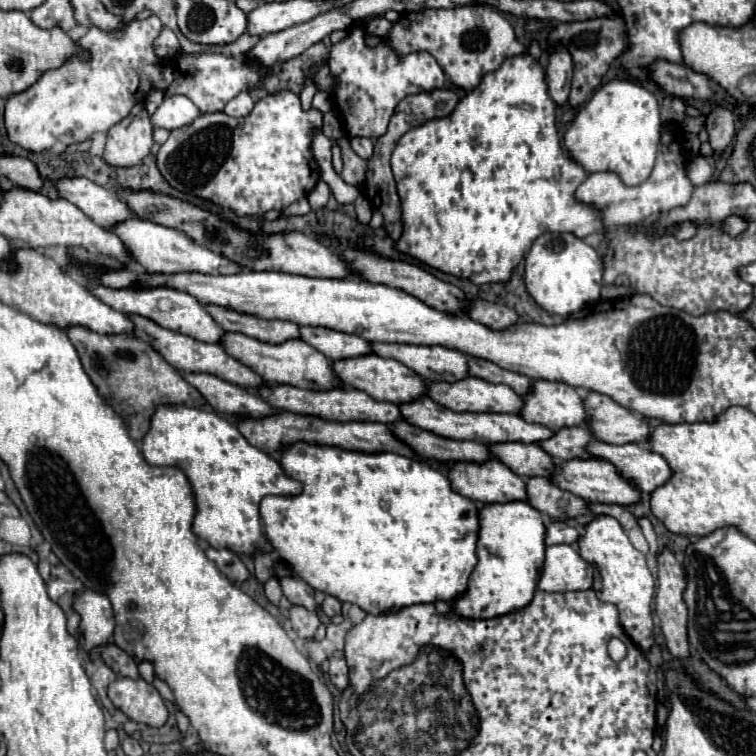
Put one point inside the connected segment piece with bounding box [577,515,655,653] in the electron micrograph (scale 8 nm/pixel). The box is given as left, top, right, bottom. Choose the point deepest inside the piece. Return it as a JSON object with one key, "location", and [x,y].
{"location":[624,579]}

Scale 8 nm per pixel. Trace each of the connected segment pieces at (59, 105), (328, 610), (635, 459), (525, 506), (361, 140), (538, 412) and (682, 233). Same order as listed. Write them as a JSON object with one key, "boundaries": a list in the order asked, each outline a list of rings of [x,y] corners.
{"boundaries":[[[[151,15],[149,19],[143,19],[143,21],[131,21],[127,25],[127,31],[123,31],[123,35],[111,35],[97,27],[89,29],[87,35],[79,39],[79,45],[87,47],[91,51],[91,55],[93,55],[91,61],[83,61],[83,59],[75,57],[69,63],[65,63],[63,67],[59,67],[55,71],[47,71],[27,91],[17,93],[7,99],[7,105],[5,105],[7,137],[27,151],[41,153],[41,151],[51,149],[55,143],[63,143],[63,145],[81,143],[85,139],[91,139],[91,135],[97,131],[109,131],[109,127],[119,123],[119,119],[123,119],[123,115],[129,115],[129,111],[135,103],[145,99],[145,95],[149,93],[151,87],[161,87],[167,95],[181,93],[181,95],[189,97],[199,107],[201,113],[213,113],[213,111],[223,111],[227,101],[231,101],[235,95],[239,95],[245,89],[249,91],[249,89],[257,87],[263,79],[263,69],[245,57],[225,57],[221,53],[213,53],[213,55],[183,55],[183,53],[179,53],[173,57],[173,61],[167,63],[167,61],[159,59],[151,49],[151,41],[159,37],[159,31],[161,31],[161,21],[157,15]]],[[[327,595],[325,601],[321,603],[321,609],[323,609],[323,613],[325,613],[327,617],[339,615],[339,613],[341,613],[341,601],[335,599],[335,597],[331,597],[331,595]]],[[[593,441],[591,447],[587,447],[591,455],[615,463],[623,475],[631,475],[639,487],[643,487],[643,493],[651,493],[663,483],[667,483],[673,475],[669,463],[655,451],[649,451],[649,447],[639,443],[627,443],[627,445],[609,445],[603,441]]],[[[509,501],[509,503],[491,503],[485,505],[479,513],[479,539],[477,539],[477,565],[469,577],[469,587],[463,595],[459,595],[451,605],[453,611],[465,619],[493,619],[513,611],[527,607],[535,595],[537,581],[541,575],[543,559],[545,559],[545,523],[541,513],[525,501]]],[[[351,137],[349,143],[351,143],[351,149],[359,157],[363,157],[363,159],[371,157],[371,151],[373,151],[373,141],[371,139],[367,139],[367,137]]],[[[535,381],[533,387],[535,391],[523,397],[523,419],[545,425],[551,431],[587,423],[589,417],[583,405],[583,397],[573,387],[551,381]]],[[[683,223],[683,225],[679,225],[679,227],[675,227],[675,229],[671,229],[671,233],[677,237],[677,239],[691,239],[693,235],[695,235],[695,225],[693,223]]]]}

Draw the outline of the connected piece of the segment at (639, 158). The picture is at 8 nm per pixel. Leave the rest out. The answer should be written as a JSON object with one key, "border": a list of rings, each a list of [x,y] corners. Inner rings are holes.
{"border":[[[615,79],[615,81],[609,81],[607,85],[603,85],[599,91],[595,91],[593,97],[583,105],[583,109],[579,109],[575,121],[571,123],[571,127],[567,129],[567,133],[563,137],[563,143],[565,143],[565,149],[569,151],[571,159],[575,163],[579,163],[587,173],[613,171],[613,173],[621,175],[623,183],[639,185],[653,171],[659,137],[661,137],[661,119],[659,119],[659,103],[657,103],[655,95],[637,83]]]}

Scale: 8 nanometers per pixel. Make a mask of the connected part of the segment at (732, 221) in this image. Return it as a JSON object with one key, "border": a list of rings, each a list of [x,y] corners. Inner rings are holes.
{"border":[[[729,217],[727,221],[725,221],[725,225],[723,225],[723,231],[727,231],[729,235],[739,235],[739,233],[743,233],[747,229],[747,223],[741,219],[741,217]]]}

